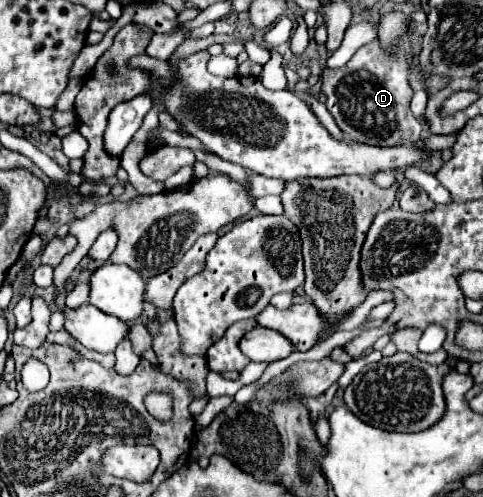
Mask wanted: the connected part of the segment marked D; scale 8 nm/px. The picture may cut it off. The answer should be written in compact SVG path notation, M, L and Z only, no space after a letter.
M367 44L345 66L335 68L333 74L331 70L327 72L321 74L321 90L327 96L325 106L349 140L371 146L399 146L419 140L423 124L409 110L413 92L407 82L409 72L403 54L387 58L379 44Z

